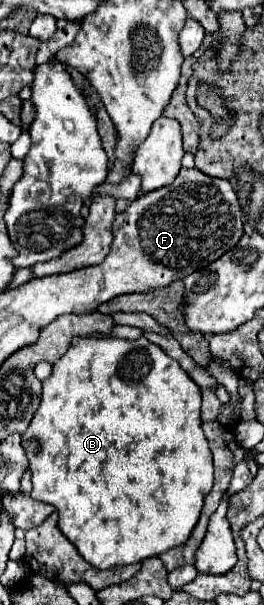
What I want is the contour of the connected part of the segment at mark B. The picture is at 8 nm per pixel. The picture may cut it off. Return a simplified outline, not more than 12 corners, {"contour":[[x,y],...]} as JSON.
{"contour":[[75,338],[21,434],[95,568],[187,542],[213,464],[159,346]]}

